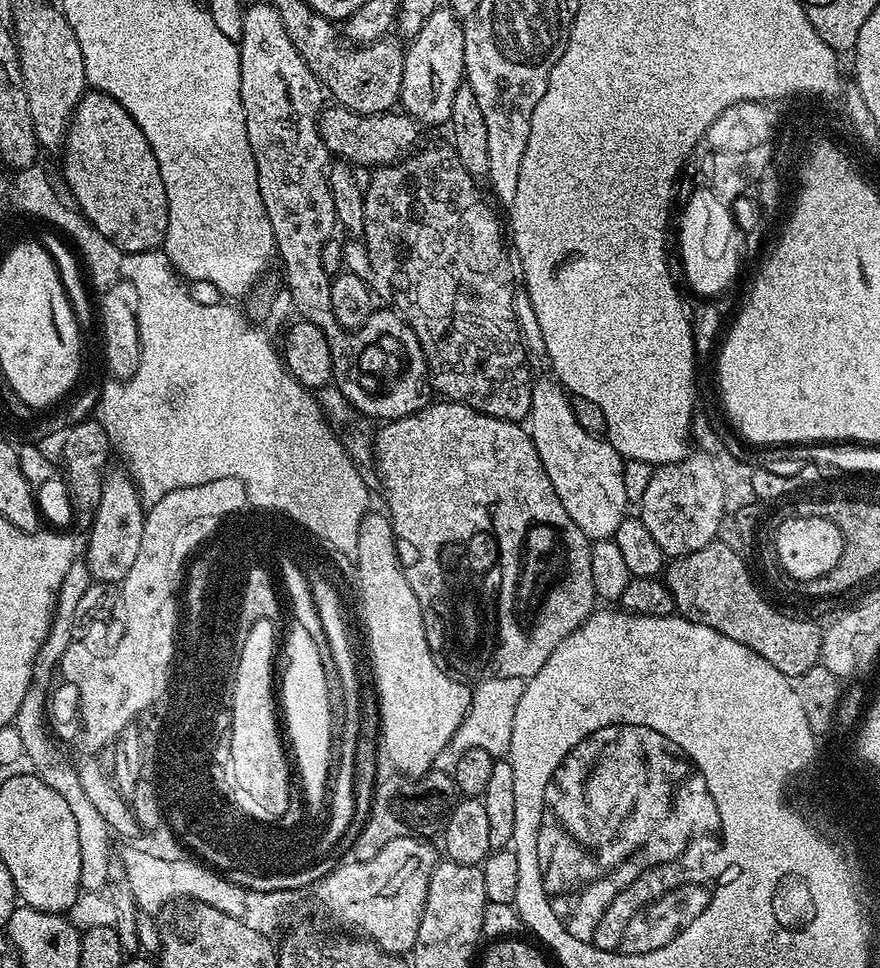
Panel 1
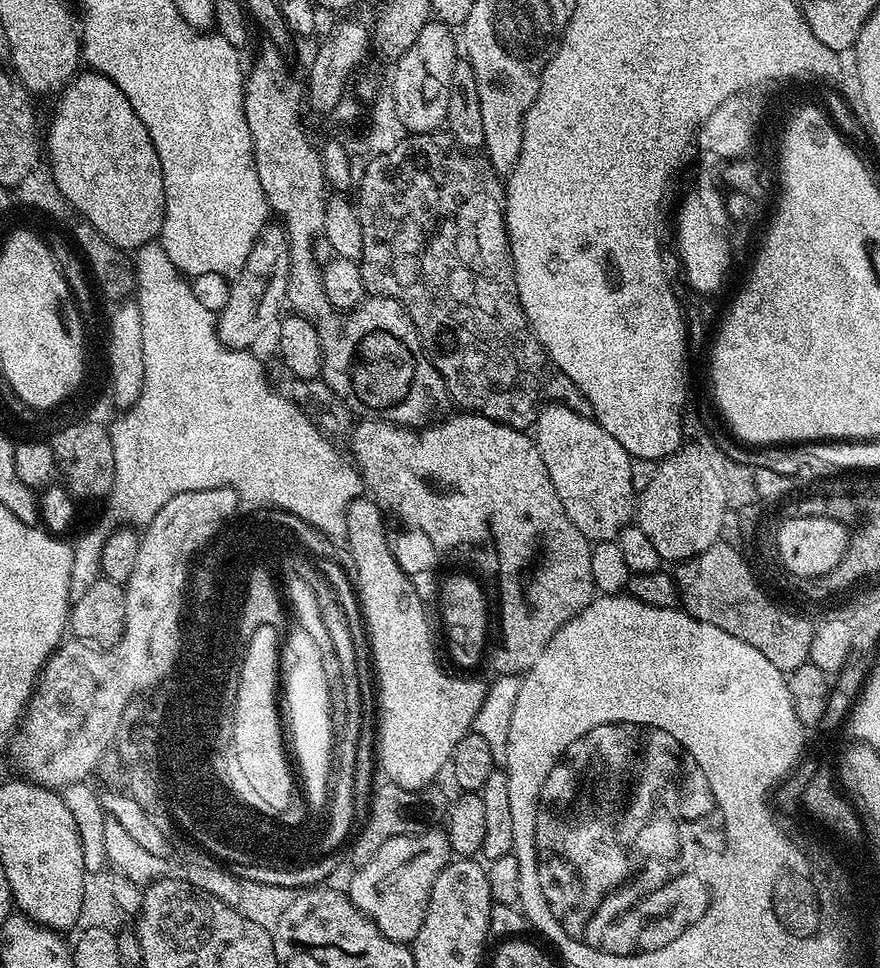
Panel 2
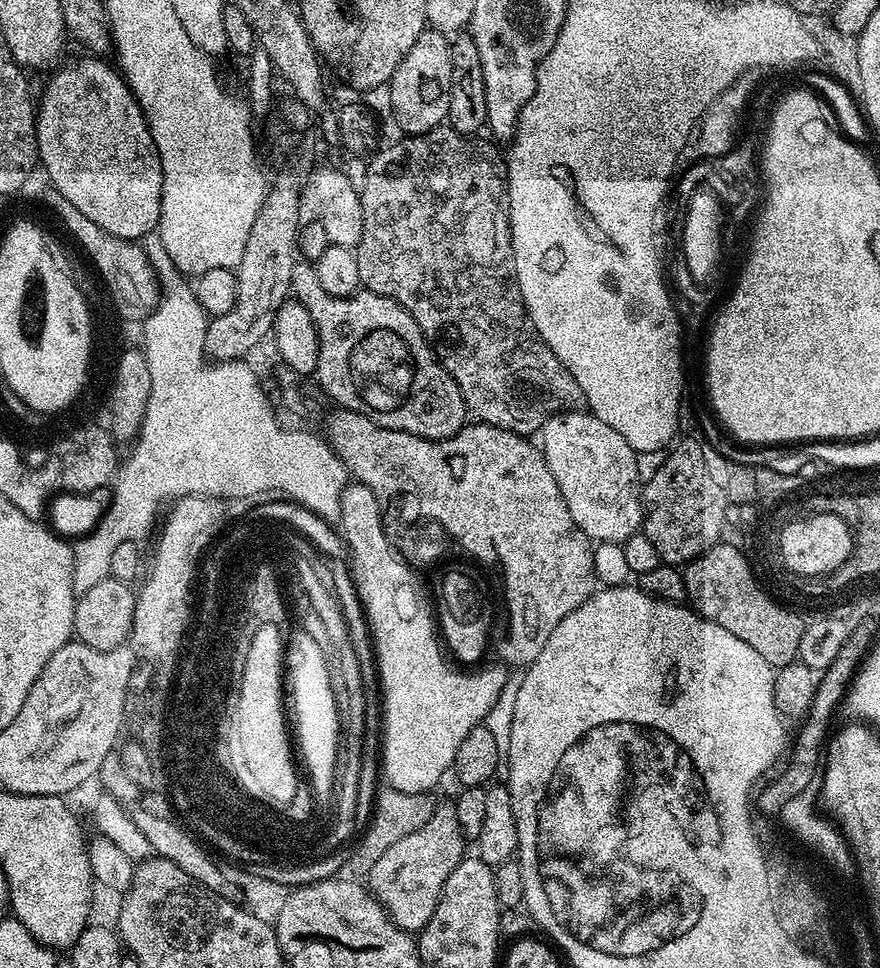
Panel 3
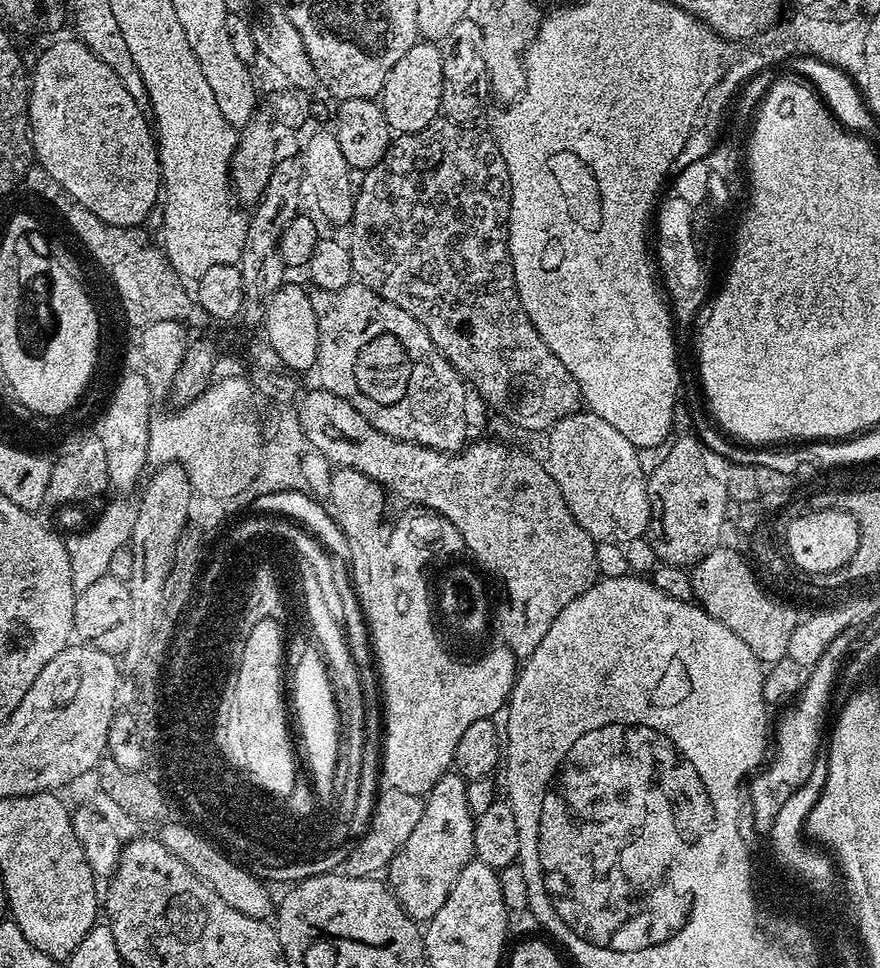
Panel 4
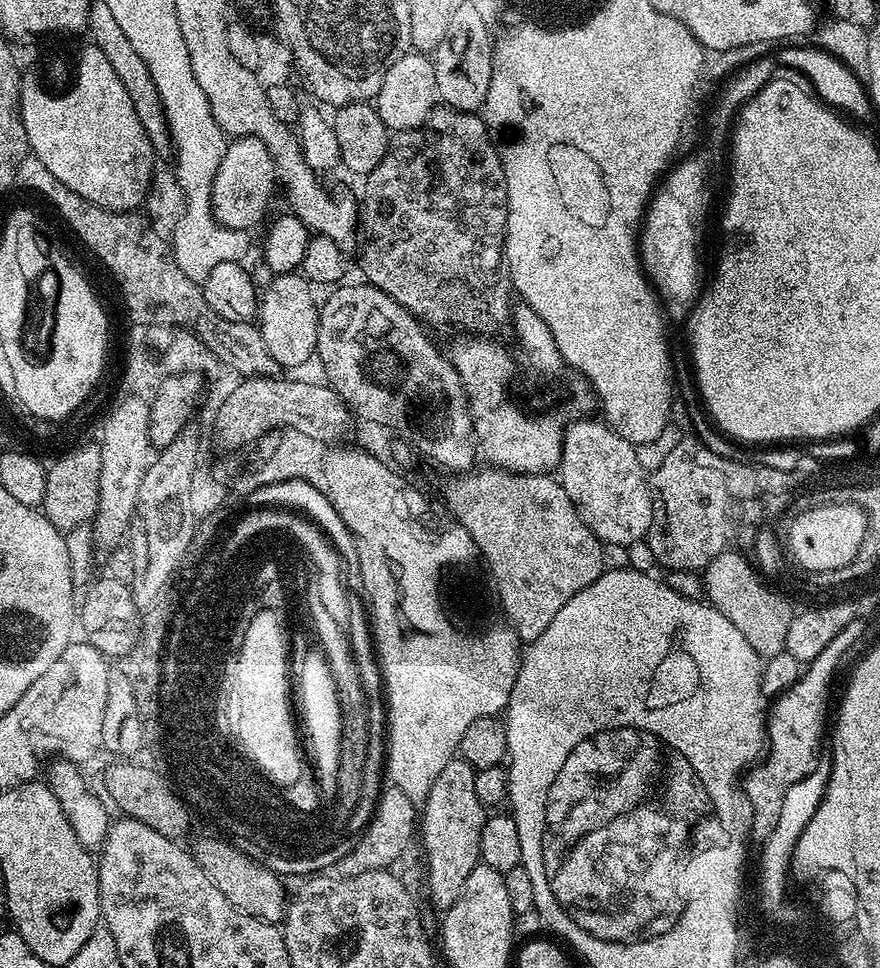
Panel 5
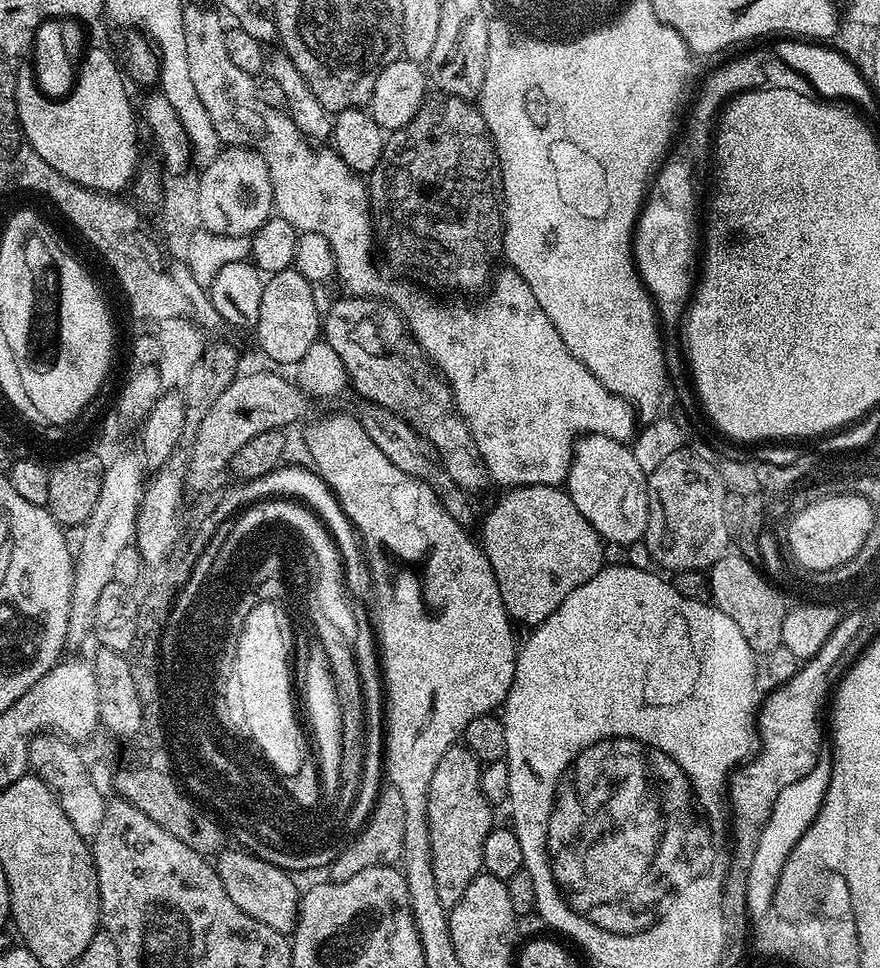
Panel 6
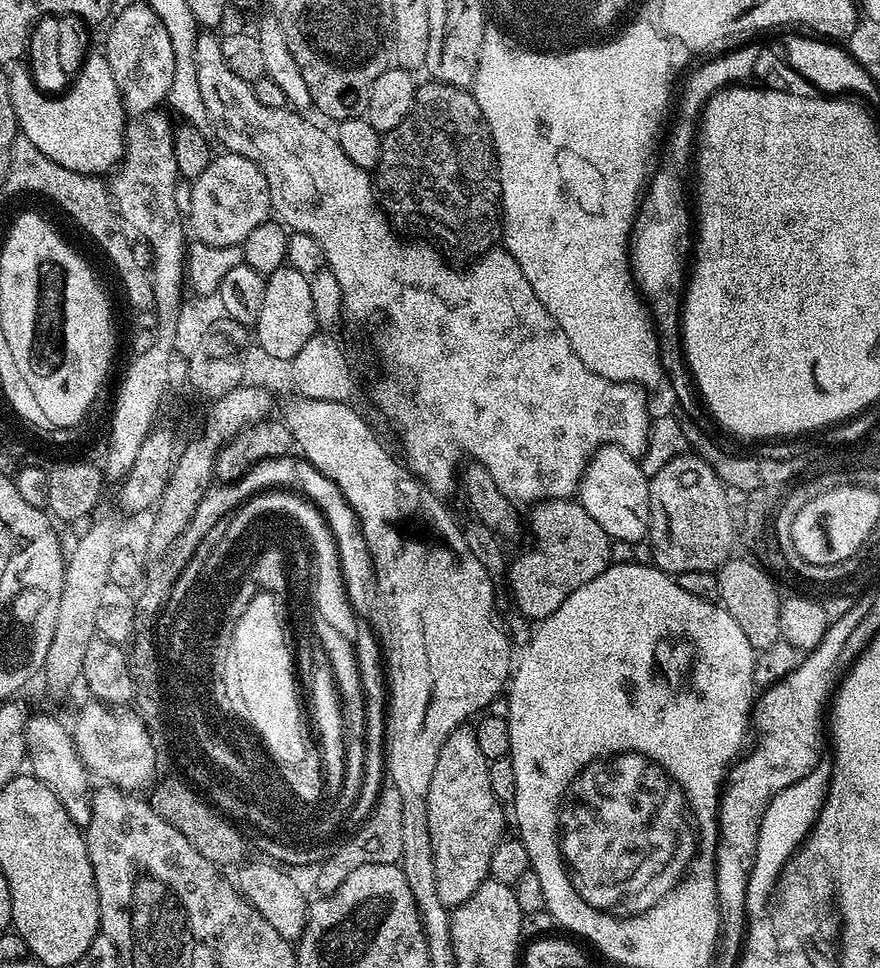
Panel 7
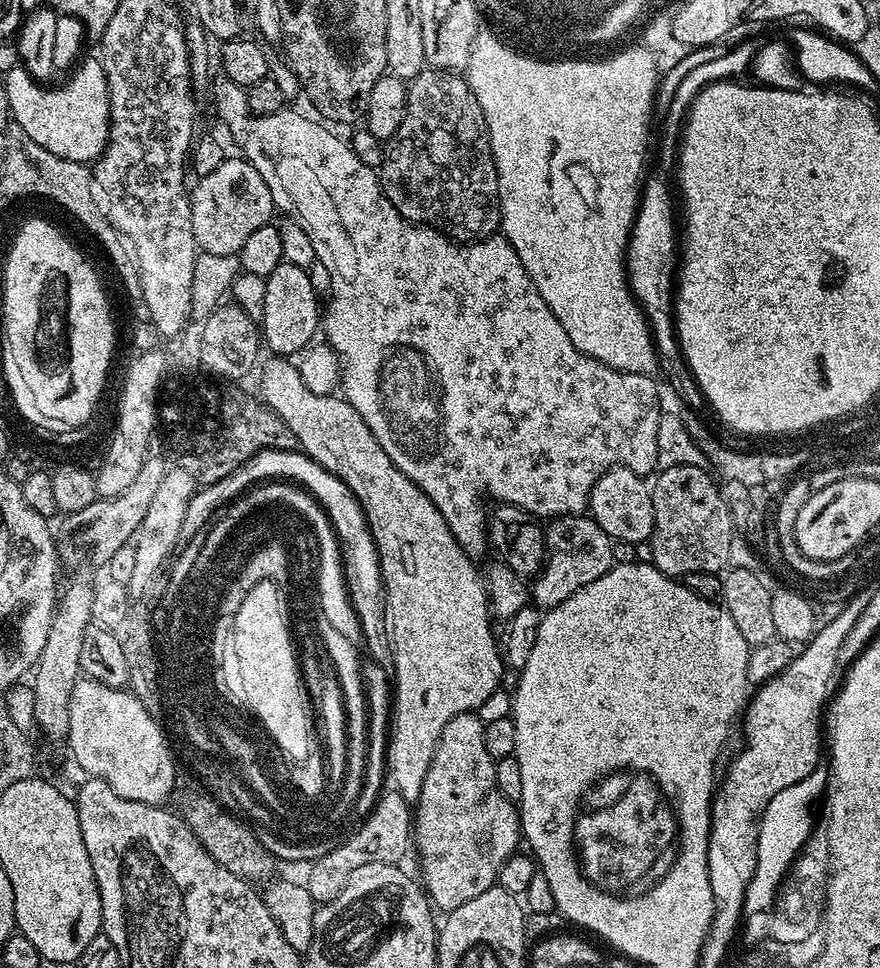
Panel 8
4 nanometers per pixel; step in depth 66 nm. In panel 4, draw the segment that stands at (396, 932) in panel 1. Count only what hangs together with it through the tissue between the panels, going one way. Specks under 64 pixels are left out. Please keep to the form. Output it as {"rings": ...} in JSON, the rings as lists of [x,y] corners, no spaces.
{"rings":[[[452,770],[445,772],[444,776],[438,778],[436,785],[423,797],[423,802],[422,819],[418,821],[417,828],[410,833],[410,838],[406,838],[406,846],[398,850],[398,854],[386,869],[386,880],[392,893],[400,900],[400,905],[412,916],[412,919],[417,922],[426,922],[434,918],[434,914],[438,914],[454,882],[458,882],[458,874],[462,874],[464,867],[473,860],[475,850],[476,821],[472,811],[466,806],[466,781],[463,776]]]}

